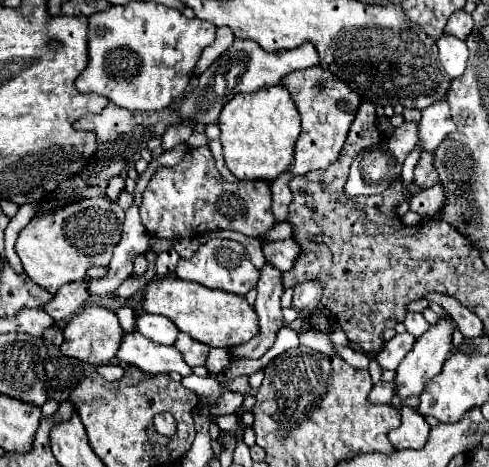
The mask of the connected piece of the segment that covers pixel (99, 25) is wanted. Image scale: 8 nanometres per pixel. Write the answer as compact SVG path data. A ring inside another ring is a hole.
M145 1L113 5L89 17L89 63L75 79L75 87L81 93L103 95L131 111L163 109L185 91L201 51L215 41L215 31L213 23L187 19L165 5Z

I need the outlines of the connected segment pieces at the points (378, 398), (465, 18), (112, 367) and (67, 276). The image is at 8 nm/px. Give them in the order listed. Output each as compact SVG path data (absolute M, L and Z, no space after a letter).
M379 381L373 385L371 393L369 393L369 401L371 403L391 403L393 401L393 383L385 383Z
M459 9L459 11L455 11L453 15L451 15L451 19L447 21L447 27L445 27L445 33L453 33L453 35L457 35L459 39L467 39L467 35L471 33L471 29L473 29L473 15L471 13L467 13L467 11L463 11L463 9Z
M115 363L98 366L96 371L103 379L107 379L107 381L119 381L125 375L123 367L121 365L115 365Z
M81 199L69 207L53 211L45 217L33 217L19 233L15 251L23 263L27 275L51 295L65 283L85 281L87 269L95 265L107 267L111 261L113 247L121 239L123 227L123 209L105 199Z

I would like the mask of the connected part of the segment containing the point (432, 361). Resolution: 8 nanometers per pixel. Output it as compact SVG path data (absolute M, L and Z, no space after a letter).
M441 319L435 327L423 333L411 353L403 359L395 373L395 397L399 401L407 397L417 397L423 393L423 387L441 371L451 349L453 319Z

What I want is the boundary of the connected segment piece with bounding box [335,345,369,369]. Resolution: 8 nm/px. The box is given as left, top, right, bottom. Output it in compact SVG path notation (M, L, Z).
M337 345L335 349L337 349L337 353L339 353L351 367L355 367L355 369L367 369L367 367L369 367L367 355L359 353L359 351L351 349L351 347L341 347L341 345Z

